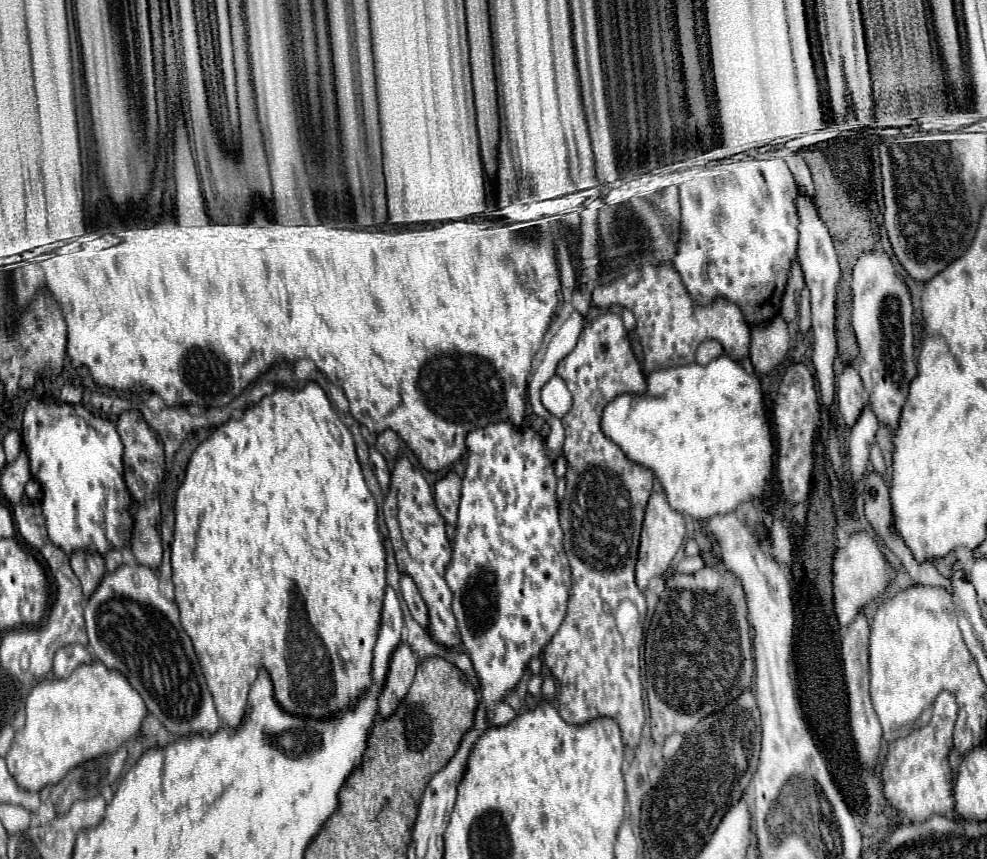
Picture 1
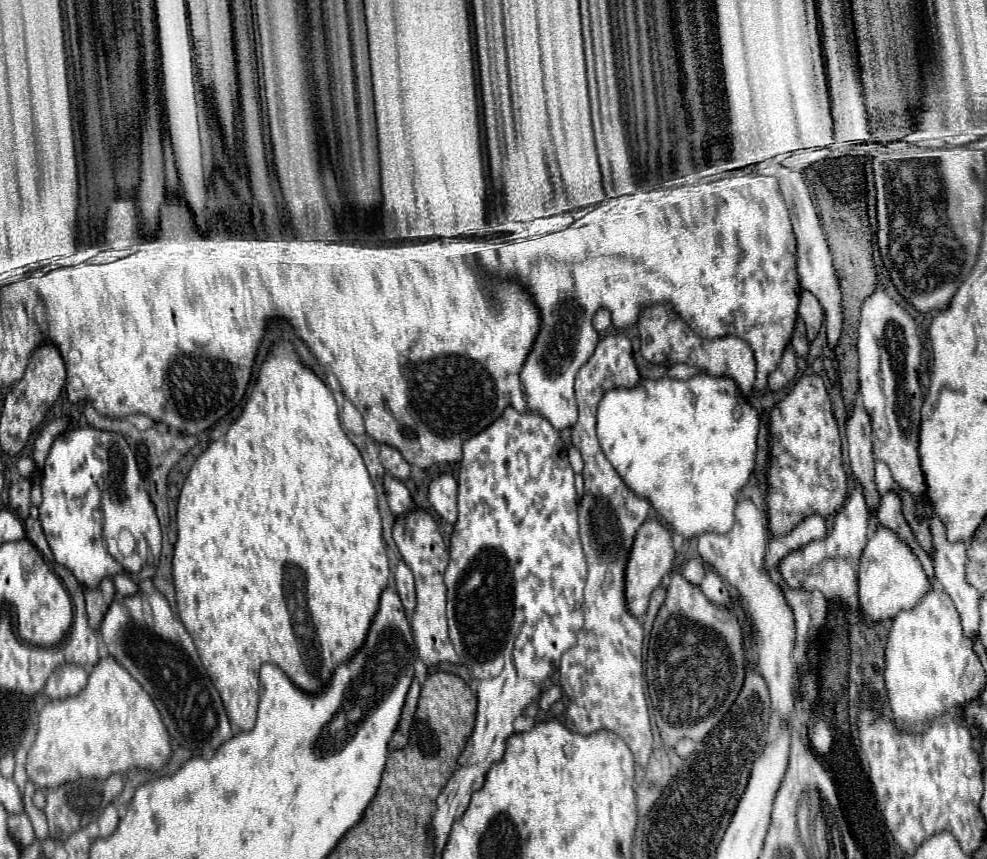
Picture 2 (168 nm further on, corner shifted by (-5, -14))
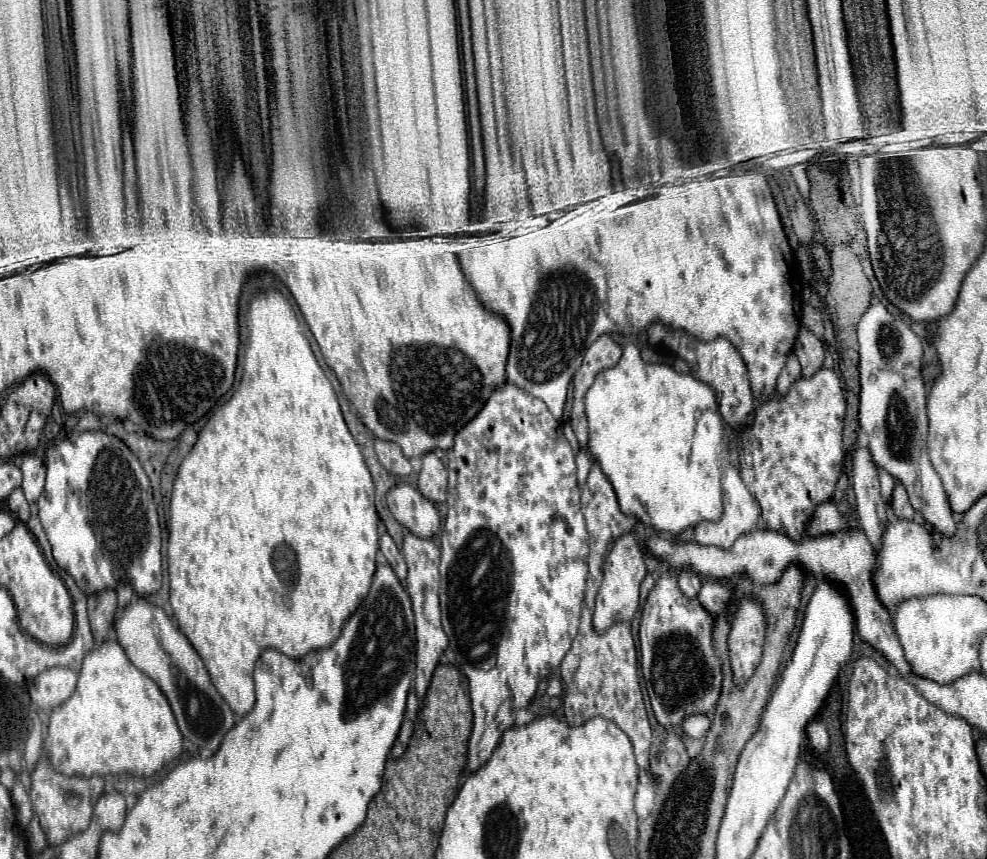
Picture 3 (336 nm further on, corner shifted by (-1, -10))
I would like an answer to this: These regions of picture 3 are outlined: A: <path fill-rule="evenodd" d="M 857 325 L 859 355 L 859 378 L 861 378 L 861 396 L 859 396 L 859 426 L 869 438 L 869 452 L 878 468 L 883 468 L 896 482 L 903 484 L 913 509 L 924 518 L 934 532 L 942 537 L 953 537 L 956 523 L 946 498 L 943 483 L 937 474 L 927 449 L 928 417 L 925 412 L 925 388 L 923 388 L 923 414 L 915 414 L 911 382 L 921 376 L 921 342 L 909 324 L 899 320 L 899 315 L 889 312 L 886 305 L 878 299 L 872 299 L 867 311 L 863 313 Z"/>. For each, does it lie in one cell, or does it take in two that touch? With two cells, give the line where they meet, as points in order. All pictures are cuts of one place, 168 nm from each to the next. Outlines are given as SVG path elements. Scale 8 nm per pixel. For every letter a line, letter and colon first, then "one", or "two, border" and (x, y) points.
A: one

